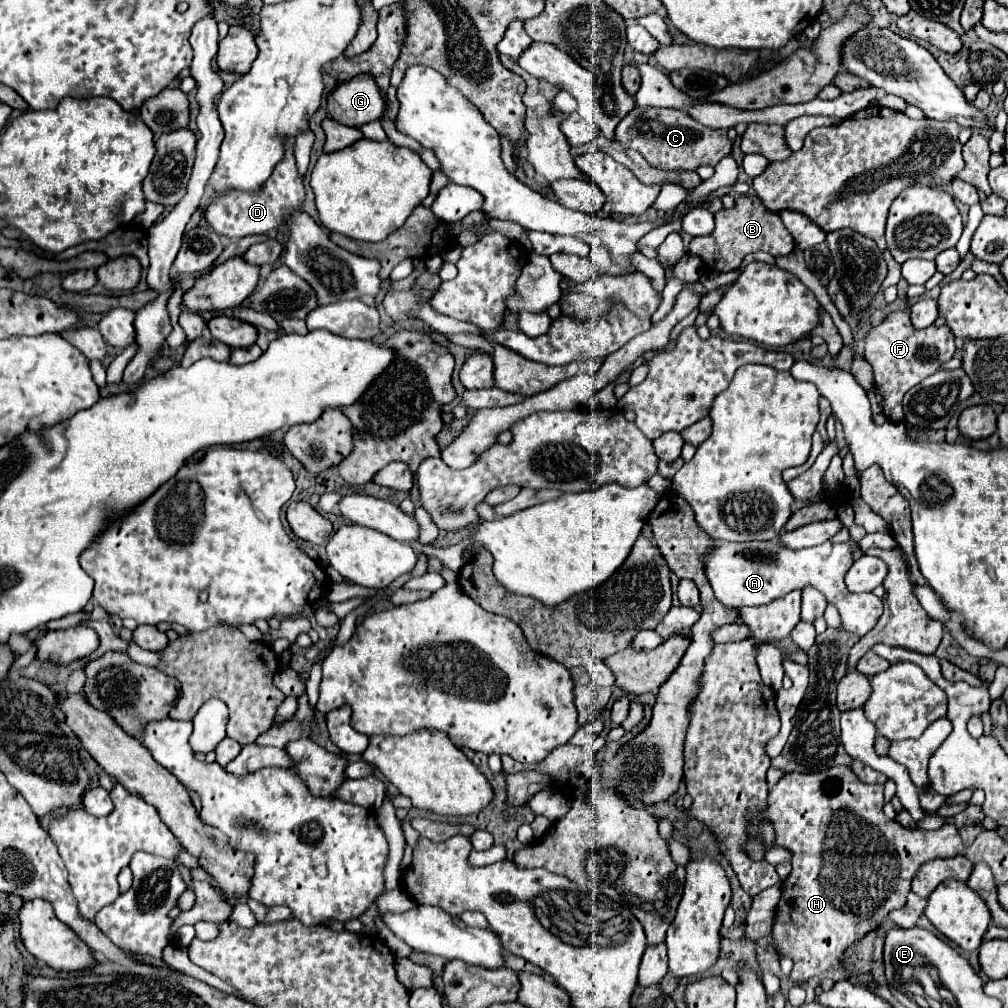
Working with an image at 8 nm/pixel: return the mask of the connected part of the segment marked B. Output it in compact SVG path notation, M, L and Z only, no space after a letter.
M738 196L734 208L730 208L730 210L722 208L720 212L714 214L714 220L716 220L716 226L714 226L712 234L692 238L690 254L700 256L704 266L708 266L708 260L710 260L712 270L716 270L716 272L736 270L742 264L744 256L750 252L756 252L756 250L766 250L774 258L786 256L794 250L794 240L792 240L790 232L786 230L786 226L782 224L780 216L766 210L764 204L758 200L758 196Z

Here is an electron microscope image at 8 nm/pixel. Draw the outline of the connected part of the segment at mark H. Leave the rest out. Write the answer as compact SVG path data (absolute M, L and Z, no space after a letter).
M834 766L834 768L830 768L826 772L818 772L818 774L798 774L798 772L784 774L778 780L778 784L774 788L770 788L766 810L756 820L754 820L754 816L748 818L748 822L752 822L752 824L760 824L762 820L770 822L774 826L774 846L780 846L780 848L786 848L786 850L792 852L792 860L790 860L792 862L792 874L782 884L782 898L780 898L778 912L776 912L776 918L774 918L772 936L774 936L774 948L778 948L782 954L788 954L794 960L794 970L792 970L792 980L794 982L804 982L804 980L808 980L812 976L818 976L818 974L824 974L832 968L840 968L840 956L850 946L854 946L870 930L874 930L888 916L890 910L902 908L902 904L906 902L906 896L910 892L910 882L912 882L916 870L920 868L920 864L924 864L932 858L954 858L956 854L960 854L962 842L960 842L958 830L954 826L946 824L940 830L924 830L924 828L906 830L896 820L888 820L884 816L882 808L884 808L884 798L882 798L882 786L880 784L862 784L858 780L858 776L854 776L854 772L848 766Z

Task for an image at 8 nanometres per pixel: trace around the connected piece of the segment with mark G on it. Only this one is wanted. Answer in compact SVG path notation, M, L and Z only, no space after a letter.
M358 74L328 94L328 114L344 126L360 128L380 120L384 110L386 100L382 88L370 74Z

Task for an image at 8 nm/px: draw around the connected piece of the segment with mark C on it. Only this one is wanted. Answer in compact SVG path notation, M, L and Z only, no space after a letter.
M634 108L616 128L616 142L638 150L648 164L660 170L696 170L702 164L716 166L730 150L728 130L704 128L692 116L674 108Z

